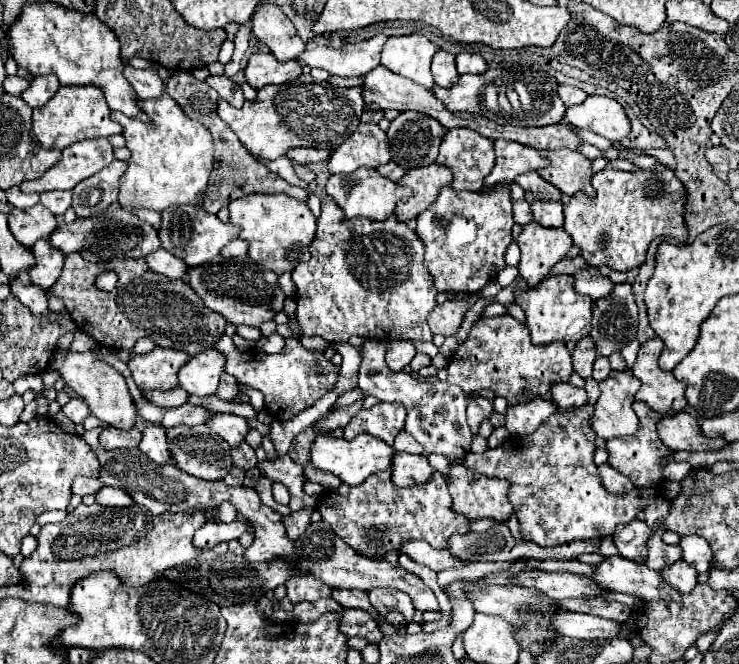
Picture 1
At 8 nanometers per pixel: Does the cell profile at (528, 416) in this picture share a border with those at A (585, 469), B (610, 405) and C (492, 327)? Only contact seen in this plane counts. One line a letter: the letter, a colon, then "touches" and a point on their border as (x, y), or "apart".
A: touches (538, 426)
B: apart
C: touches (530, 401)

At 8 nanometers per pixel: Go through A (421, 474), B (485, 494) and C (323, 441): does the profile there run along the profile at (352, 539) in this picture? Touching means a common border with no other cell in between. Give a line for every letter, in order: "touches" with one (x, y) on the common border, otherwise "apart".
A: touches (411, 486)
B: touches (452, 509)
C: touches (366, 478)

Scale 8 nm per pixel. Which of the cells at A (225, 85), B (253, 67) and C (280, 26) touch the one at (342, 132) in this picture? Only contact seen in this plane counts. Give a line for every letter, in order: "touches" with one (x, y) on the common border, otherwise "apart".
A: touches (231, 104)
B: touches (280, 84)
C: apart

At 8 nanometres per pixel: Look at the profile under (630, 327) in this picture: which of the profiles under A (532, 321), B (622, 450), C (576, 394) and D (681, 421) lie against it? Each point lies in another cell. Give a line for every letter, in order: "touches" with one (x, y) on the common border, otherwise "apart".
A: touches (591, 318)
B: apart
C: apart
D: apart

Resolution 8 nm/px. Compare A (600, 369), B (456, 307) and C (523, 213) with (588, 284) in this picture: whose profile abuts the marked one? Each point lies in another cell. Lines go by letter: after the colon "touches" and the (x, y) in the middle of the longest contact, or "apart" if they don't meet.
A: apart
B: apart
C: apart

